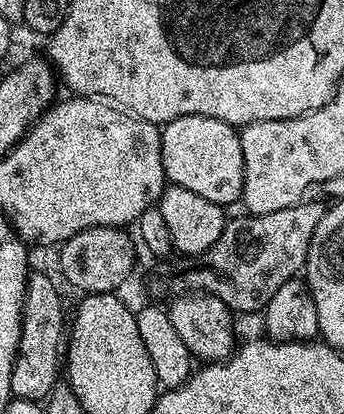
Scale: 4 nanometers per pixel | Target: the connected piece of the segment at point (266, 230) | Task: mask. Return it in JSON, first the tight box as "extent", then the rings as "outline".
{"extent":[179,200,327,315],"outline":[[[303,200],[294,206],[280,208],[280,212],[231,217],[220,240],[216,240],[205,254],[195,257],[187,270],[179,272],[181,289],[186,292],[217,292],[228,299],[231,311],[239,315],[265,311],[268,300],[276,296],[280,284],[299,277],[306,265],[312,232],[316,232],[316,224],[320,224],[327,209],[327,203]]]}

